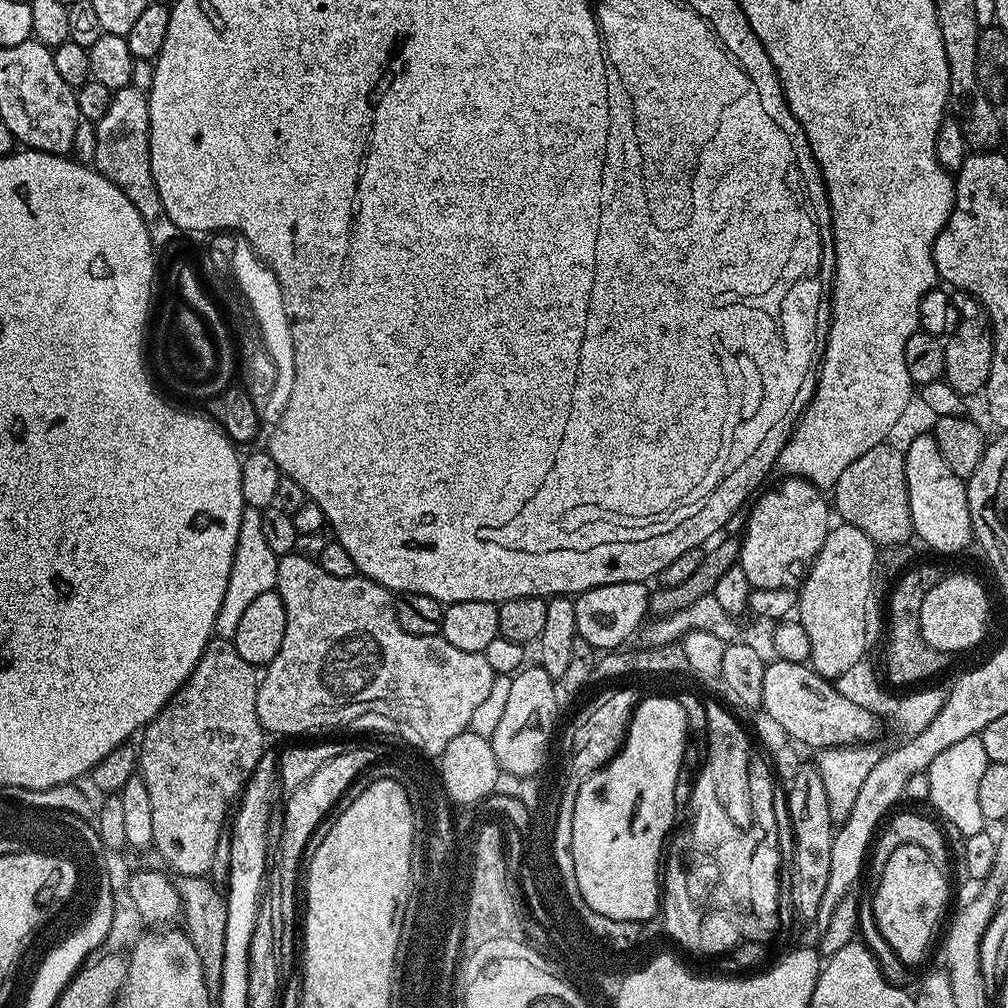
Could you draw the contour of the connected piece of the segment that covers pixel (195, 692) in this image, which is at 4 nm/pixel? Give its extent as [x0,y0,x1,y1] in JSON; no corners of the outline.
[138,638,266,878]

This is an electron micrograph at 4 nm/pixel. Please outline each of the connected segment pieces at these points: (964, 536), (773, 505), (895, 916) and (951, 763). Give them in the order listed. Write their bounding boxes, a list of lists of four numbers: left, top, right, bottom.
[[903,434,973,552],[739,476,830,589],[870,846,948,963],[928,736,990,838]]

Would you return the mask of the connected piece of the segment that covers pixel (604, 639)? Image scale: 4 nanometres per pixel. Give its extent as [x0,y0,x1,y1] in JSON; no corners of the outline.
[574,580,650,650]

